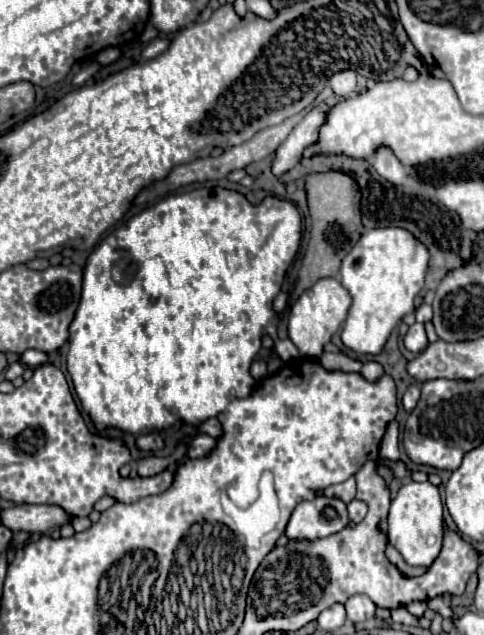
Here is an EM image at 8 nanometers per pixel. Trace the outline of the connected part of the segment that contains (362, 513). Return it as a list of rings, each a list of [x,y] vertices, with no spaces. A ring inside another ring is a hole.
[[[354,499],[354,501],[348,503],[348,515],[350,515],[350,519],[352,519],[354,523],[360,523],[360,521],[366,517],[366,511],[368,511],[368,505],[366,505],[364,501]]]

